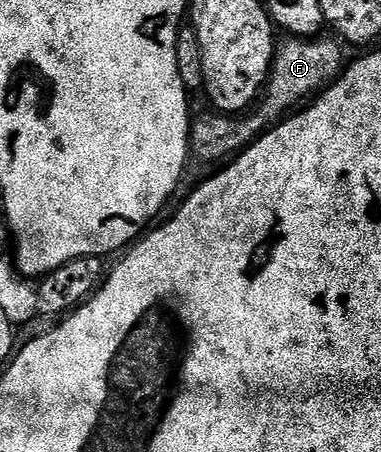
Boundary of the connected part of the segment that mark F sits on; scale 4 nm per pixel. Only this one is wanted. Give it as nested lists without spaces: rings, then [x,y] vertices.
[[[287,38],[284,39],[284,44],[282,41],[276,47],[275,57],[271,59],[271,75],[267,77],[261,99],[253,110],[246,114],[211,114],[215,116],[203,116],[200,120],[198,117],[191,125],[189,137],[189,148],[194,159],[196,156],[197,159],[211,164],[214,160],[226,161],[234,157],[255,143],[263,133],[270,132],[288,113],[310,101],[320,89],[332,83],[342,73],[345,61],[343,52],[339,49],[339,40],[323,39]]]

